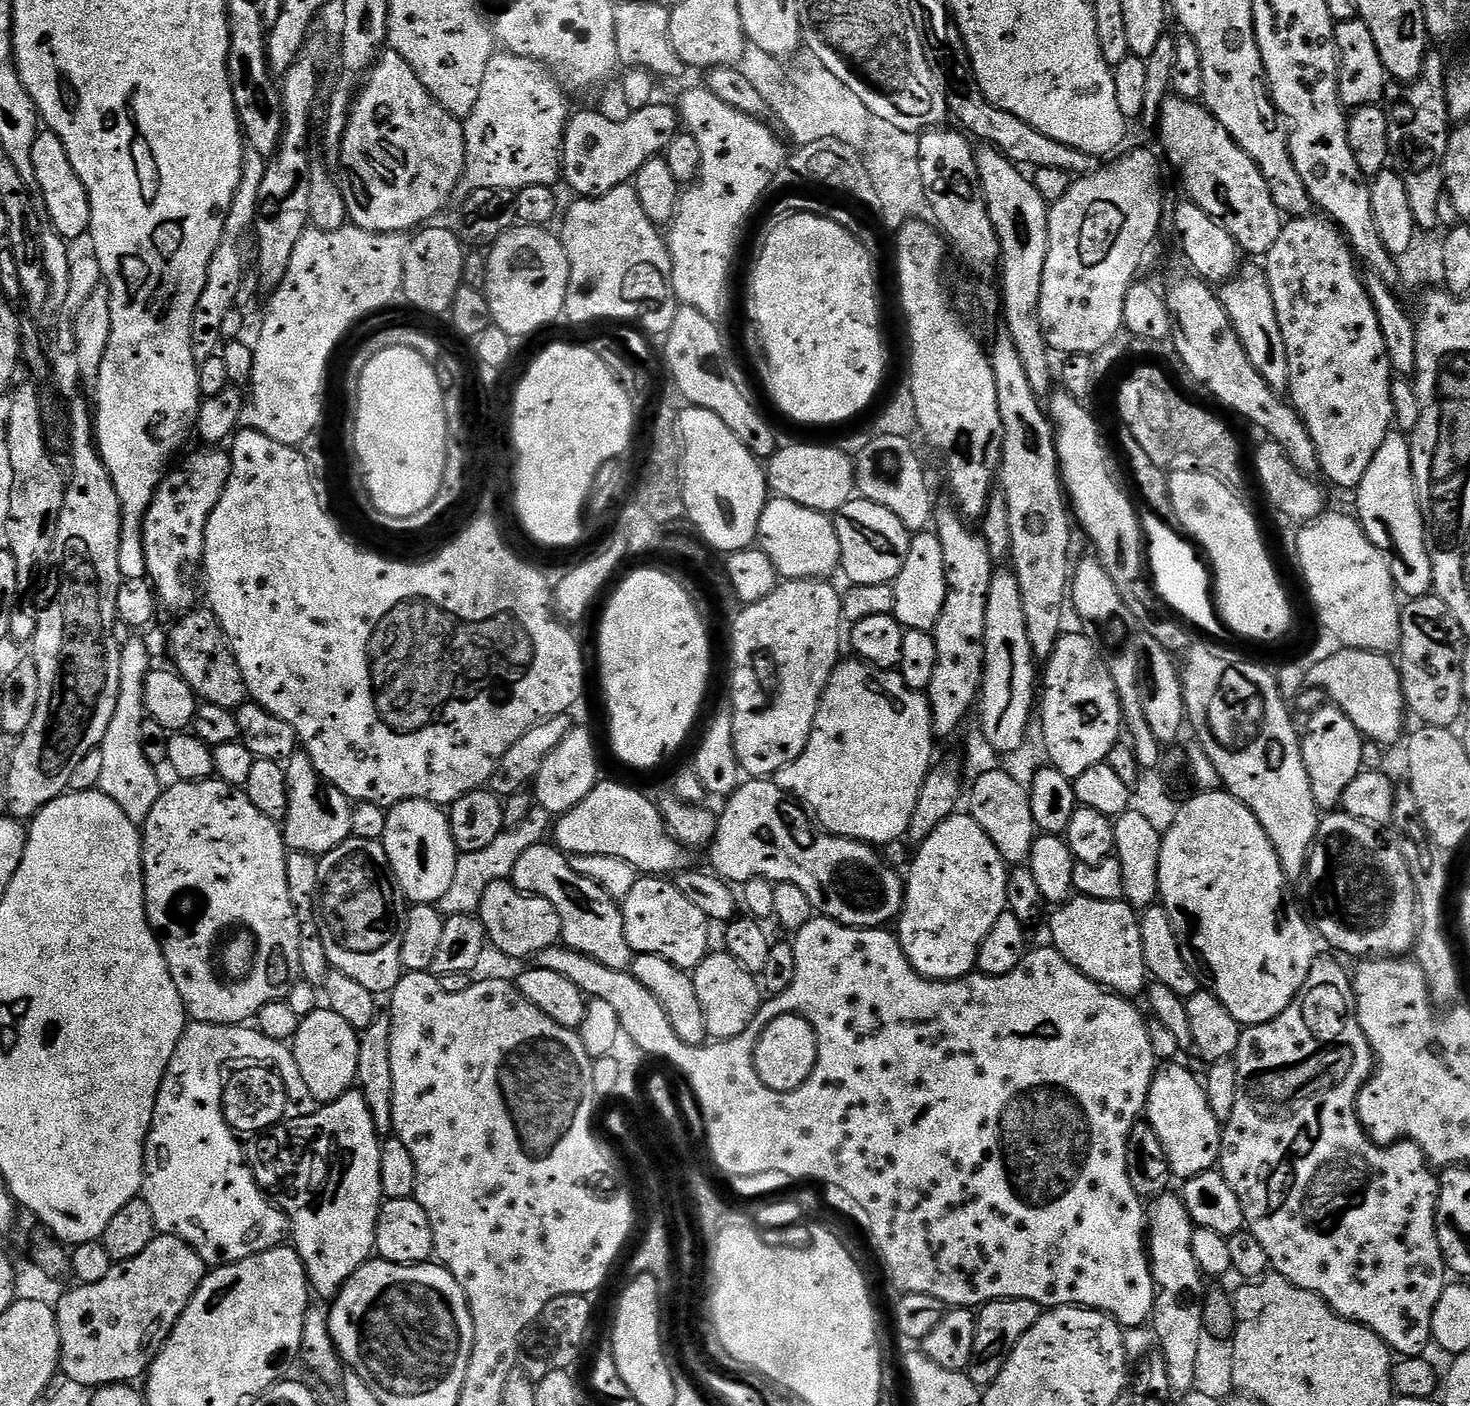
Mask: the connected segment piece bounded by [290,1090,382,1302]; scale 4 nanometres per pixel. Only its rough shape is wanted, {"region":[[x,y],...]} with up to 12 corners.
{"region":[[362,1092],[317,1107],[336,1168],[290,1240],[331,1301],[373,1255],[381,1137]]}

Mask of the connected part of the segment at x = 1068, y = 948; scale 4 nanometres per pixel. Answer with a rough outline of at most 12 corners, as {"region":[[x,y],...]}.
{"region":[[1073,895],[1051,947],[1086,978],[1136,998],[1149,979],[1137,909]]}

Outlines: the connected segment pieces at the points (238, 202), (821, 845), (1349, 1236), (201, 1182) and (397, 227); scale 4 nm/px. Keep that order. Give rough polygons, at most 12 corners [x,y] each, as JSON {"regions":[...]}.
{"regions":[[[245,151],[224,236],[192,315],[197,361],[242,292],[240,239],[256,219],[265,157]],[[771,779],[727,797],[711,871],[793,884],[848,928],[899,917],[875,847],[817,830]],[[1313,959],[1236,1047],[1218,1170],[1271,1271],[1400,1358],[1446,1287],[1438,1176],[1373,1144]],[[189,1023],[144,1143],[157,1233],[206,1266],[277,1247],[288,1218],[236,1153],[227,1060],[286,1052]],[[388,50],[340,147],[348,220],[427,225],[464,126]]]}

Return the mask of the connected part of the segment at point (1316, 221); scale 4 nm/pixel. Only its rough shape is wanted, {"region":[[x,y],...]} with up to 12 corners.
{"region":[[1289,219],[1263,257],[1287,399],[1355,489],[1394,373],[1344,233]]}

